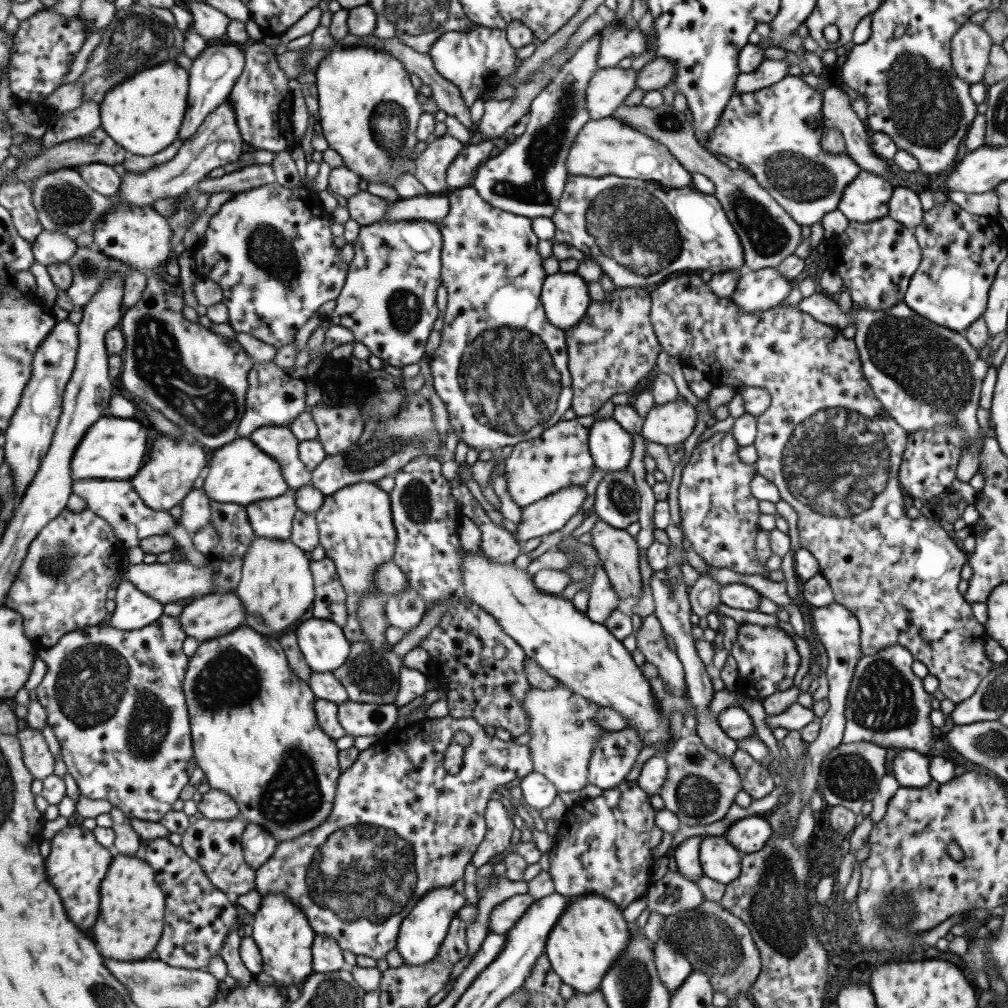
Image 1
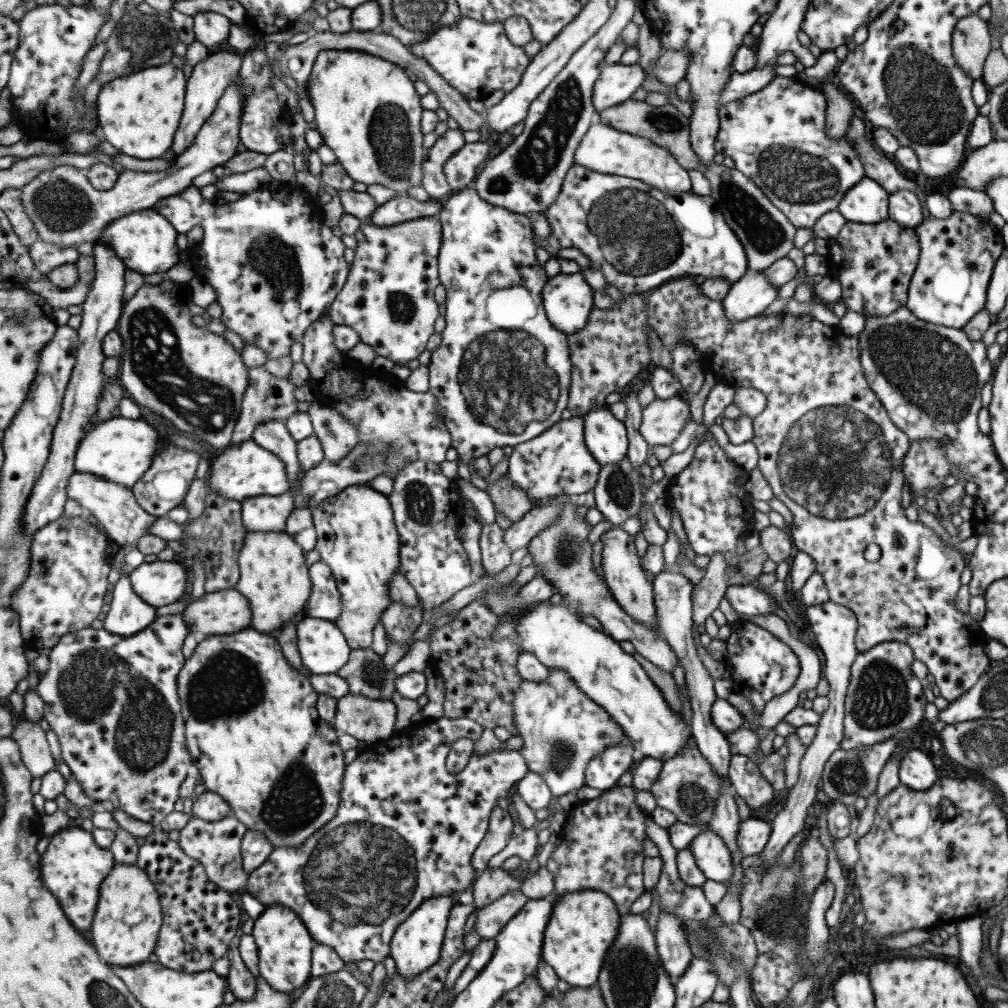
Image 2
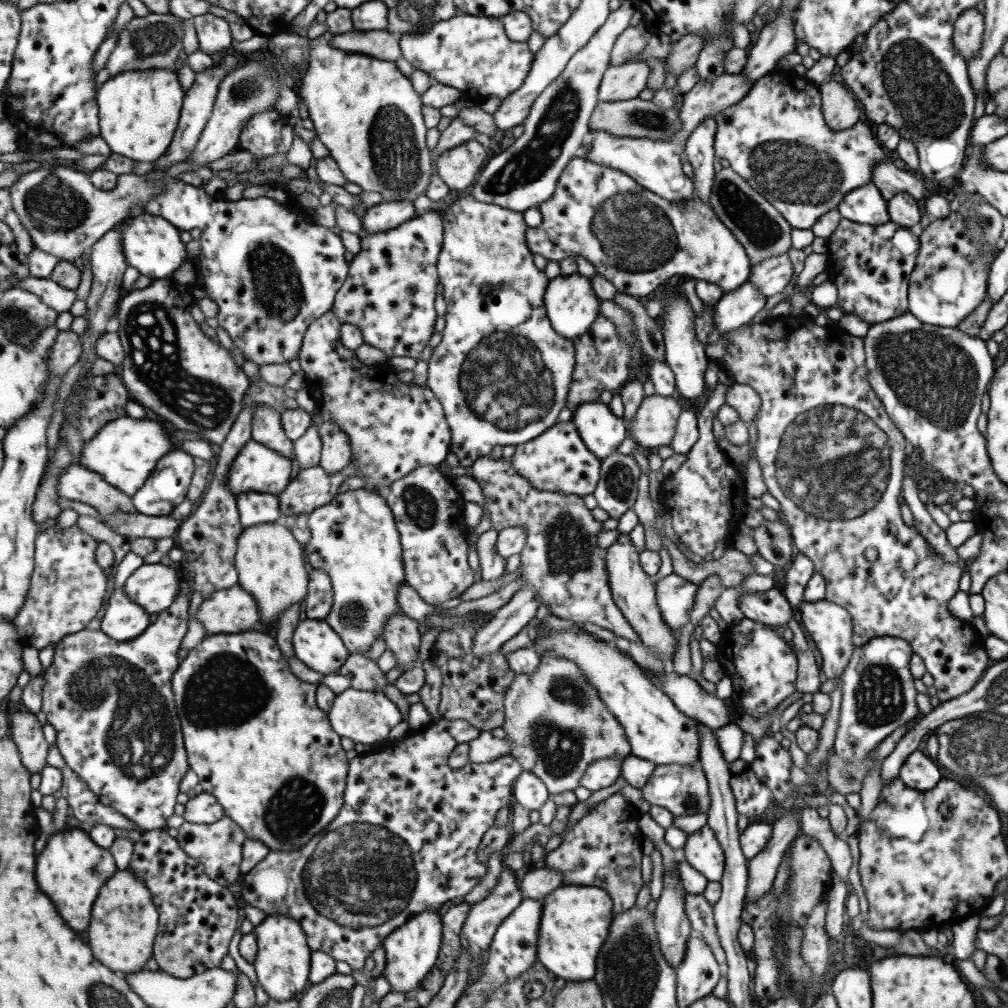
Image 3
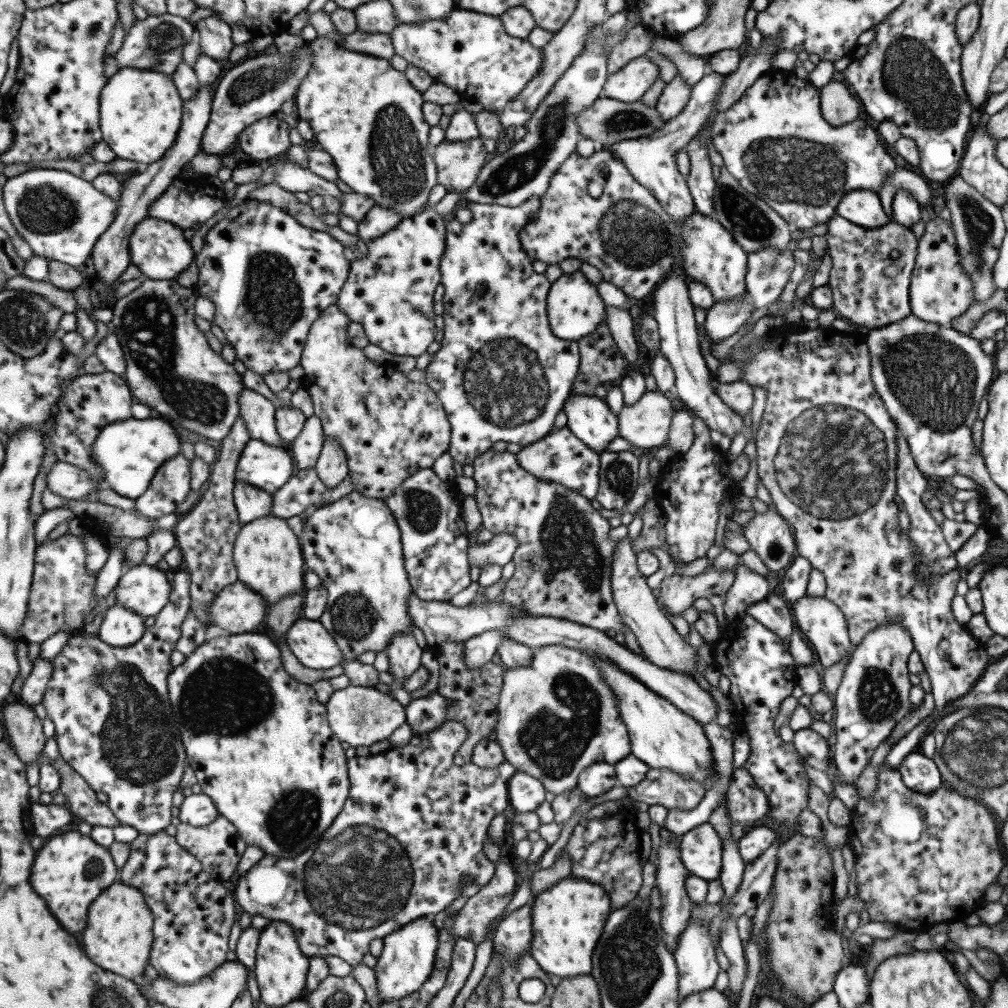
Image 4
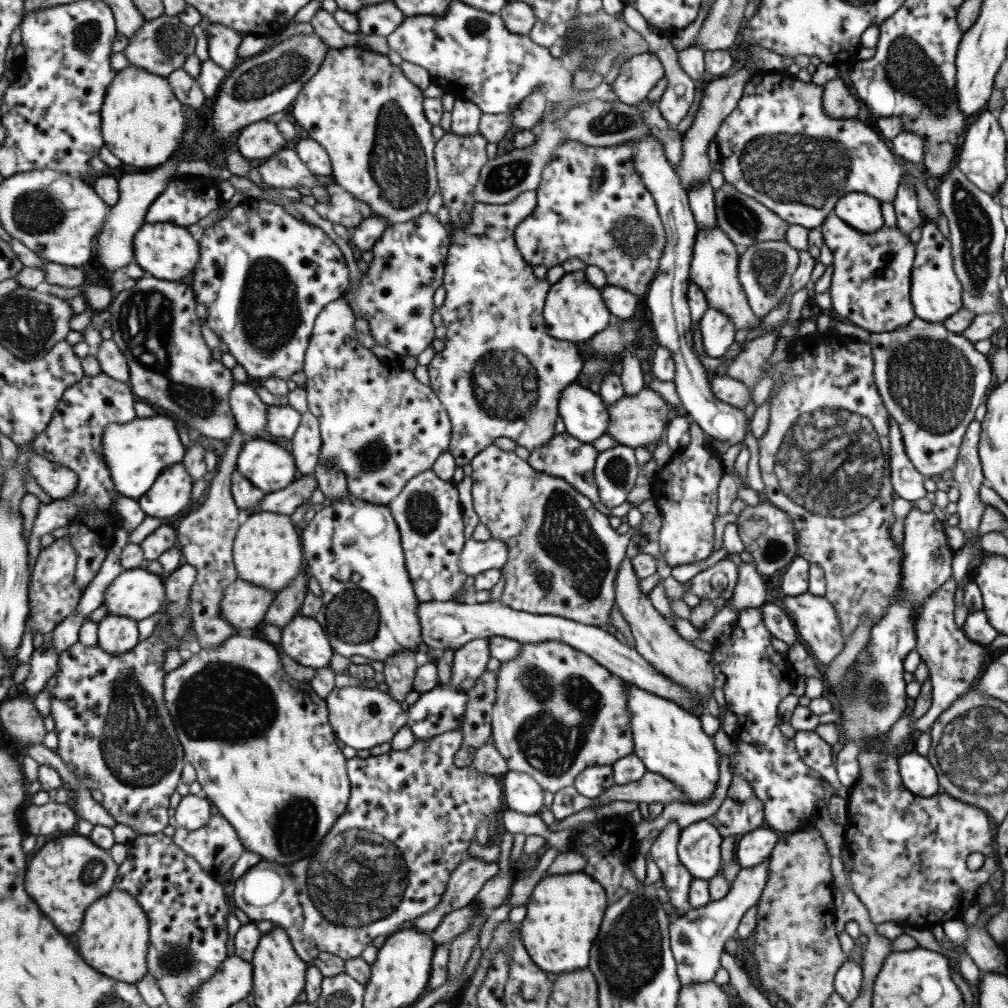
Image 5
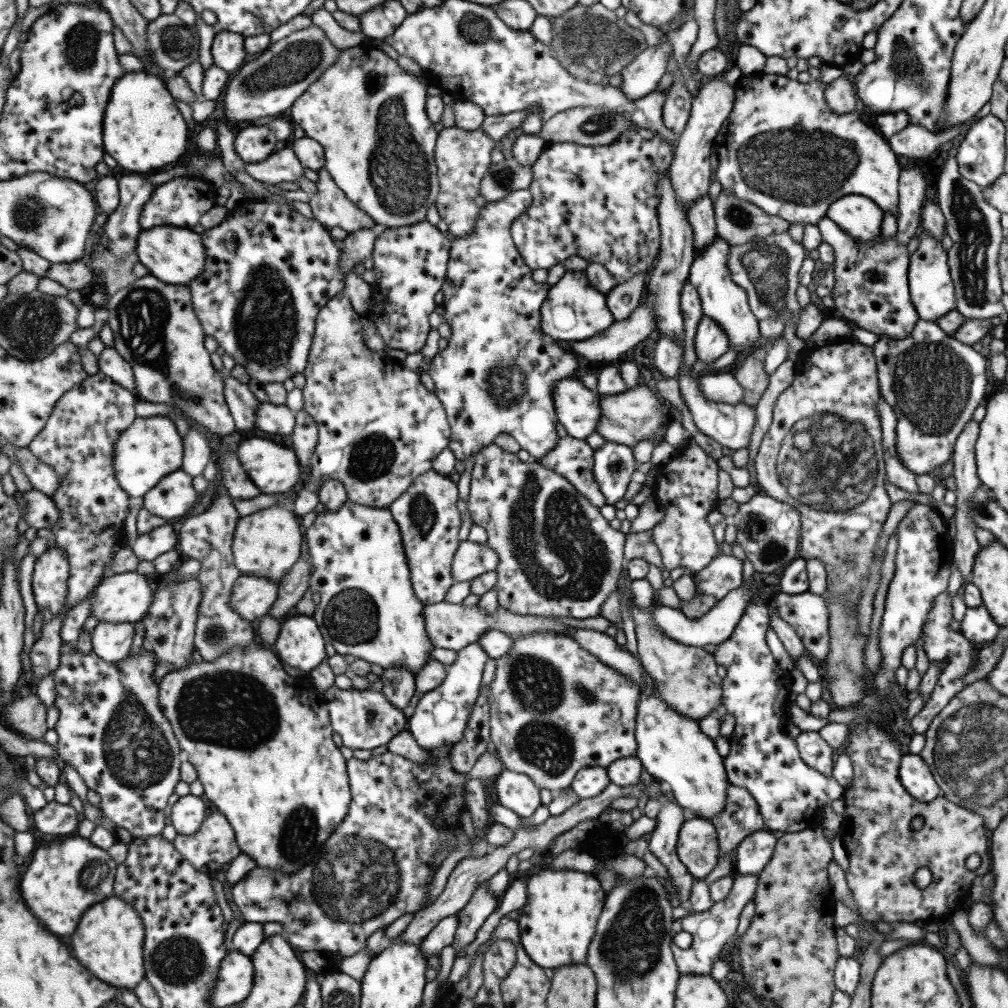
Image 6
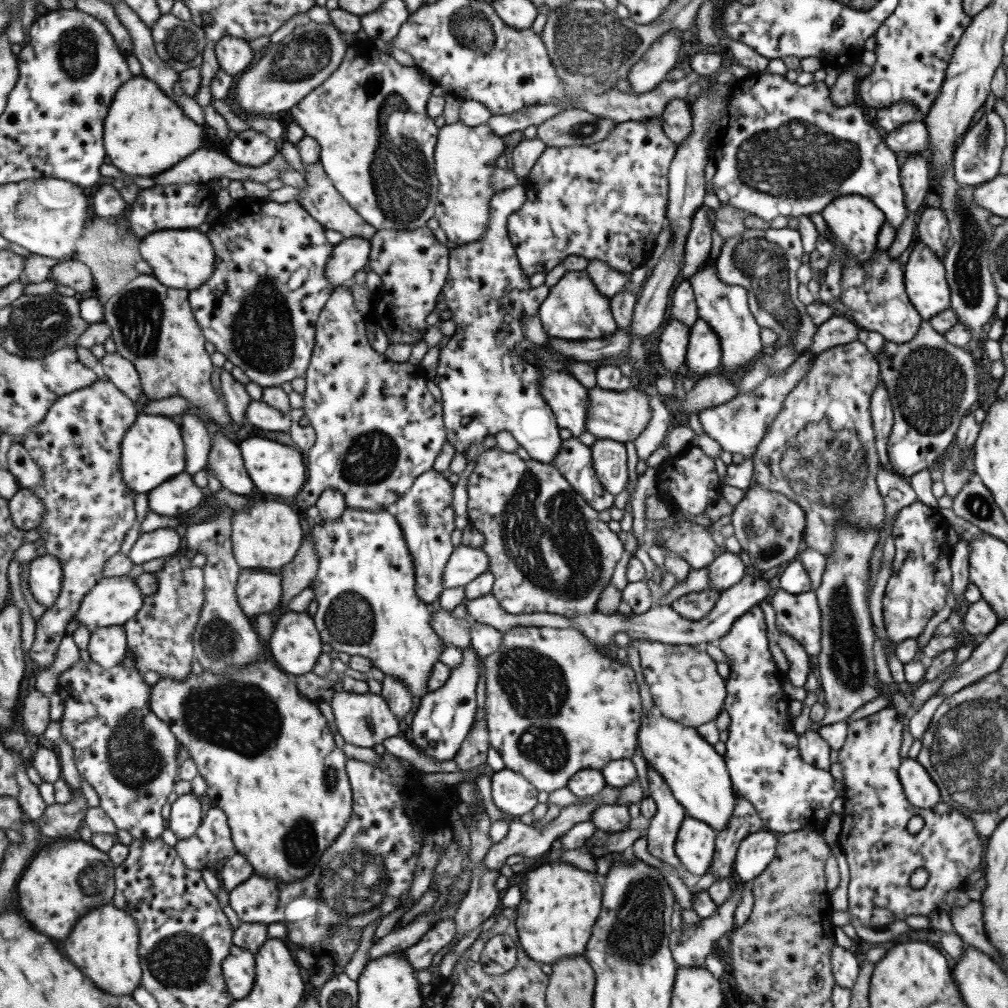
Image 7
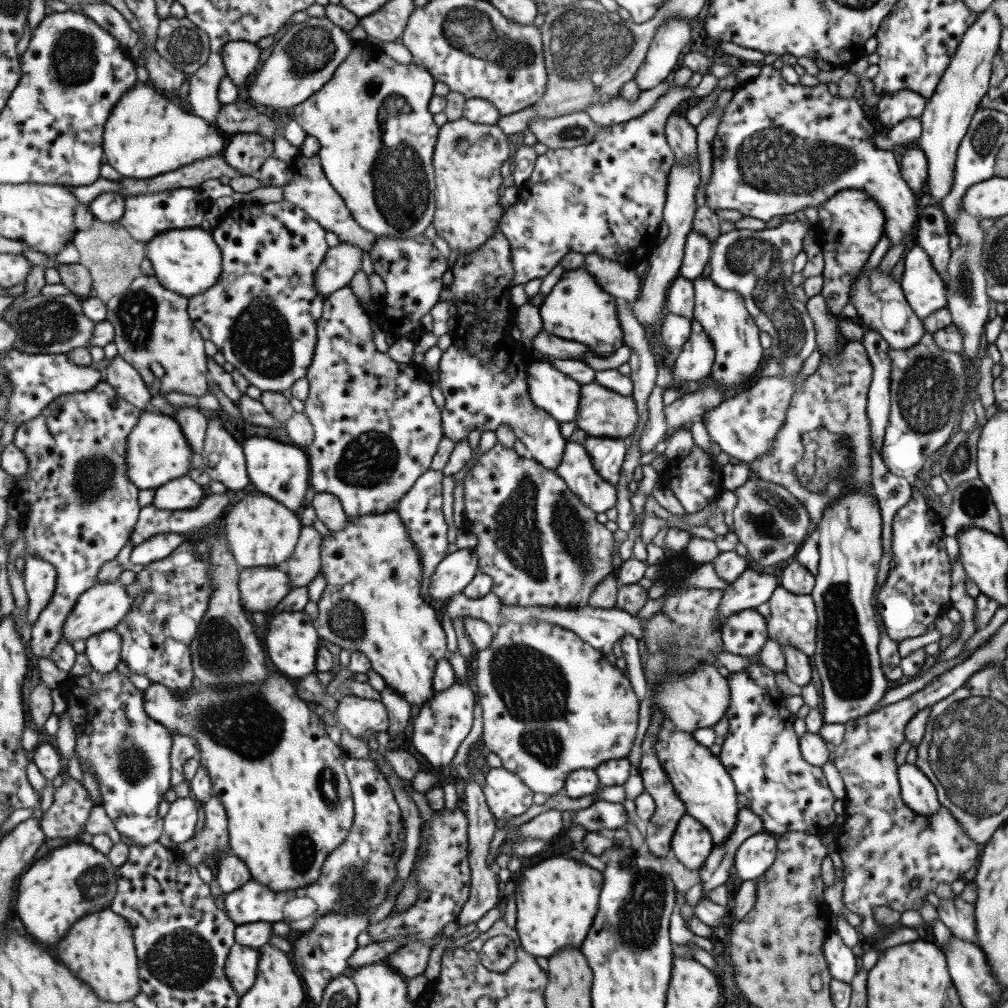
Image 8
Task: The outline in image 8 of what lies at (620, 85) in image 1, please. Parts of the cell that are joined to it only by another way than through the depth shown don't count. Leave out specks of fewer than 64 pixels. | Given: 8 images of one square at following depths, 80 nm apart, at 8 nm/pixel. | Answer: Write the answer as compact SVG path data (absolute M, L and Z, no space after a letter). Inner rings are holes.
M669 17L657 27L643 62L633 76L640 91L647 91L665 81L667 75L679 67L681 49L689 41L690 24L679 17Z

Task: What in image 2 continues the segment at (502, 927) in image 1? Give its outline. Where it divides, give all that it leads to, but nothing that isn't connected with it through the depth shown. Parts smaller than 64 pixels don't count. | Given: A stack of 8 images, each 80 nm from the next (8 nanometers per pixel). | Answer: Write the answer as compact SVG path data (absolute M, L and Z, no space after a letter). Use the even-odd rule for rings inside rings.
M510 890L485 906L476 908L472 929L480 940L493 938L501 927L513 918L525 904L526 896L520 890Z

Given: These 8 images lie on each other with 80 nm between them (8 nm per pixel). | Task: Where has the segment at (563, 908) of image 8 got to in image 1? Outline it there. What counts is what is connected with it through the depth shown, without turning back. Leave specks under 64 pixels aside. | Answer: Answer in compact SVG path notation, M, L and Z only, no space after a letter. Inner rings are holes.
M597 893L576 895L546 936L544 953L551 970L574 992L591 994L599 991L601 977L624 952L630 939L628 928L621 911L608 898Z

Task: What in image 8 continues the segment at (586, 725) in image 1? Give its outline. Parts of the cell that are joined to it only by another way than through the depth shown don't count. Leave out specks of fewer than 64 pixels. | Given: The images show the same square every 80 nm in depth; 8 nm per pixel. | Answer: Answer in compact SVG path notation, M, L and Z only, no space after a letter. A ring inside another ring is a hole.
M545 621L533 624L529 622L503 622L498 628L495 628L495 634L493 635L491 644L489 644L489 648L473 653L471 684L474 696L479 701L479 706L481 706L482 731L480 739L487 752L497 754L499 760L501 760L501 767L518 776L519 780L531 792L549 795L556 794L558 791L562 792L567 775L574 770L594 769L599 766L600 762L609 759L626 758L627 754L629 754L635 736L635 729L637 728L639 702L636 694L632 691L629 679L626 677L626 671L625 675L622 676L621 671L615 665L611 665L605 658L605 654L599 653L599 651L593 649L589 644L583 642L575 632L551 623L546 623Z

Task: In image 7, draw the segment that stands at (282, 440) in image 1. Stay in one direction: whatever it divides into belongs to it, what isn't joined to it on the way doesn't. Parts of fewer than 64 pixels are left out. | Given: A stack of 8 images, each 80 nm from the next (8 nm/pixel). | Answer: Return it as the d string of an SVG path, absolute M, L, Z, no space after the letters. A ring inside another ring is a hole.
M221 369L219 372L219 384L221 394L225 398L225 404L228 406L231 421L239 426L247 426L247 408L251 399L244 389L244 385L238 383L231 377L230 373Z

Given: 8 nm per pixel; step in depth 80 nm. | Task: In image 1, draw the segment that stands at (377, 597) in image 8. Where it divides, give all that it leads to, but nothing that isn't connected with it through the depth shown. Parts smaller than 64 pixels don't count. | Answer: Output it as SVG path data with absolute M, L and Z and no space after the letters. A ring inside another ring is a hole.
M375 481L355 482L324 496L323 504L314 513L314 518L319 545L323 547L325 557L333 561L339 583L345 591L348 613L342 633L350 644L366 642L356 610L366 594L376 592L373 586L375 571L393 557L396 533L392 524L389 495L379 489Z

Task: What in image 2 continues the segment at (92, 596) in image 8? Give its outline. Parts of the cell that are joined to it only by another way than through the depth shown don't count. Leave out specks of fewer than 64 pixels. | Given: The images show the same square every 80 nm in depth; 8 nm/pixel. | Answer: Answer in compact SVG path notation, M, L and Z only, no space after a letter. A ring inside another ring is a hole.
M157 560L152 564L144 562L130 572L133 590L155 608L175 604L187 592L189 586L187 569L176 560L173 562Z

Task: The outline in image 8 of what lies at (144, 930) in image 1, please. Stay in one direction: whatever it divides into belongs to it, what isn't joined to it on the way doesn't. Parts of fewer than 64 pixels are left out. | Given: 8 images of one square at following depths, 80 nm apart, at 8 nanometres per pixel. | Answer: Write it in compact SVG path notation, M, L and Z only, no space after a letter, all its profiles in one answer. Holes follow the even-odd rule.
M111 908L83 918L69 930L67 938L57 946L57 956L65 962L73 974L93 986L95 994L105 1002L133 1001L142 992L140 977L140 957L137 954L134 928L125 916Z

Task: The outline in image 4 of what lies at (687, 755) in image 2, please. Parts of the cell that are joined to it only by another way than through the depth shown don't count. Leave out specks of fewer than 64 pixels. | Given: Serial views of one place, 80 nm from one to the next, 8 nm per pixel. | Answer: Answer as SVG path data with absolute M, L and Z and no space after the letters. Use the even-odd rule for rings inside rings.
M651 768L645 773L642 782L633 788L626 787L625 791L628 800L641 801L648 805L658 804L667 810L691 810L697 806L706 788L691 781L691 778L681 778L672 770Z

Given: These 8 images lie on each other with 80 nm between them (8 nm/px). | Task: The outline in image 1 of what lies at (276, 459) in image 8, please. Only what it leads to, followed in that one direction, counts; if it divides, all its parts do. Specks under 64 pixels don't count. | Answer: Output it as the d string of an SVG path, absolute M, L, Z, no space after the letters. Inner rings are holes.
M237 436L217 449L209 458L208 476L203 488L213 502L221 504L252 505L253 502L272 499L289 491L283 480L280 466L268 454L248 438Z

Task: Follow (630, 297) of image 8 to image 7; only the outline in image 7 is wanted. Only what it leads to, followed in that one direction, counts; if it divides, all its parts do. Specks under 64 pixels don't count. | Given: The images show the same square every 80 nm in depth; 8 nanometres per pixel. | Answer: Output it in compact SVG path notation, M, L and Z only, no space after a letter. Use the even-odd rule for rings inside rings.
M589 259L585 269L591 282L603 296L611 297L628 284L630 273L617 272L602 260Z

